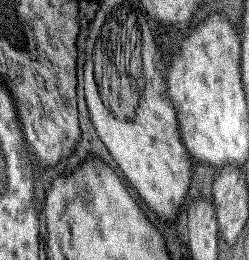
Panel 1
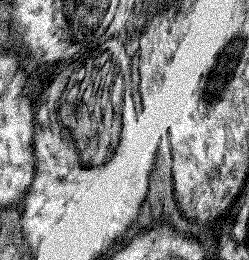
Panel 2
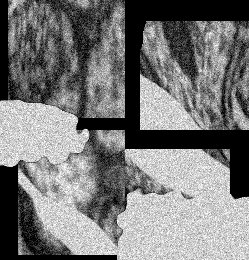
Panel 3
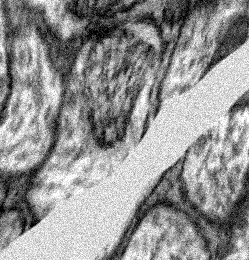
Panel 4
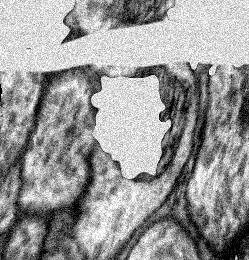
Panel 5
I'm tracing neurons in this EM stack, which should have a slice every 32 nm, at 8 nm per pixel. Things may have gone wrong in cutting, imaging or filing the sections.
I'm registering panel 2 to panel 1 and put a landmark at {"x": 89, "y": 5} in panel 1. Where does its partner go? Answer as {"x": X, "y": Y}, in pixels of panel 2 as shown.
{"x": 132, "y": 43}

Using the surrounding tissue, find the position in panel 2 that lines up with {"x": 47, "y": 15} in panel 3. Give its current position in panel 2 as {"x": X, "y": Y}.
{"x": 89, "y": 69}

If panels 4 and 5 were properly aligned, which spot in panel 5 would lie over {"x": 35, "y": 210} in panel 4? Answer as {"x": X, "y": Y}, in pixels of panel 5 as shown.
{"x": 86, "y": 246}

